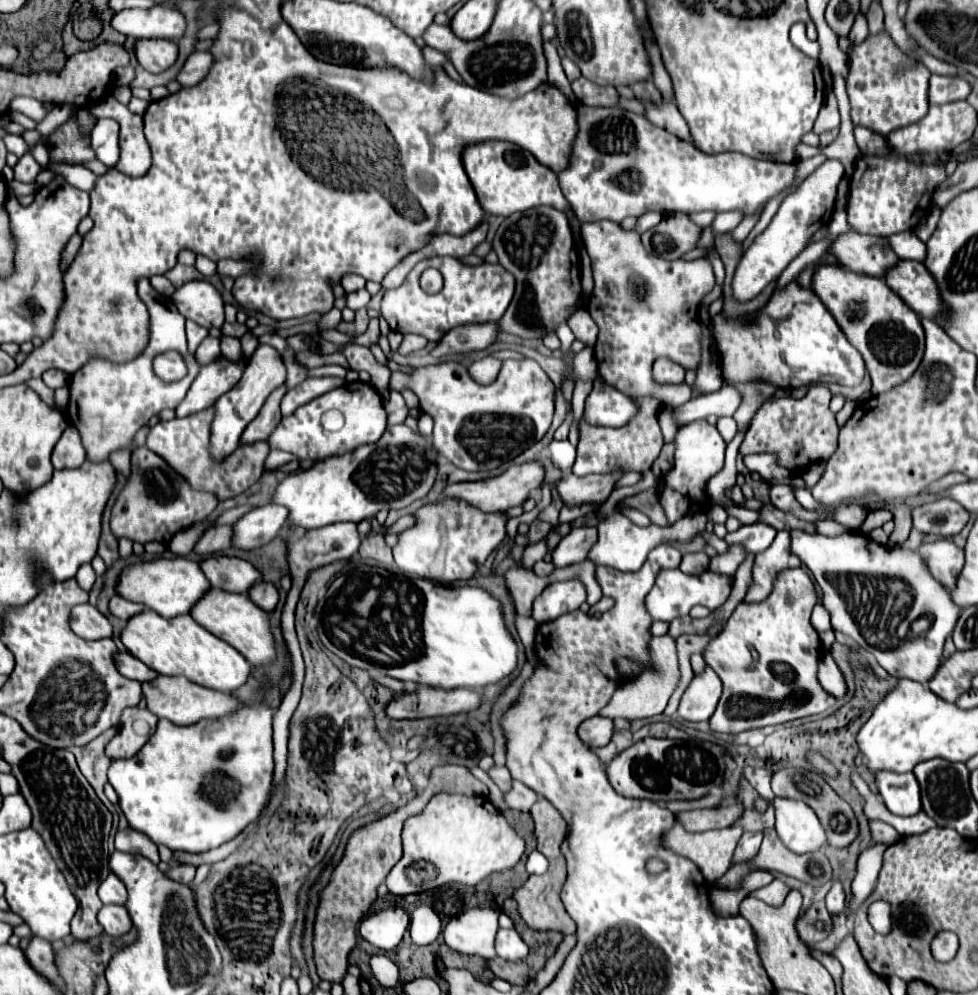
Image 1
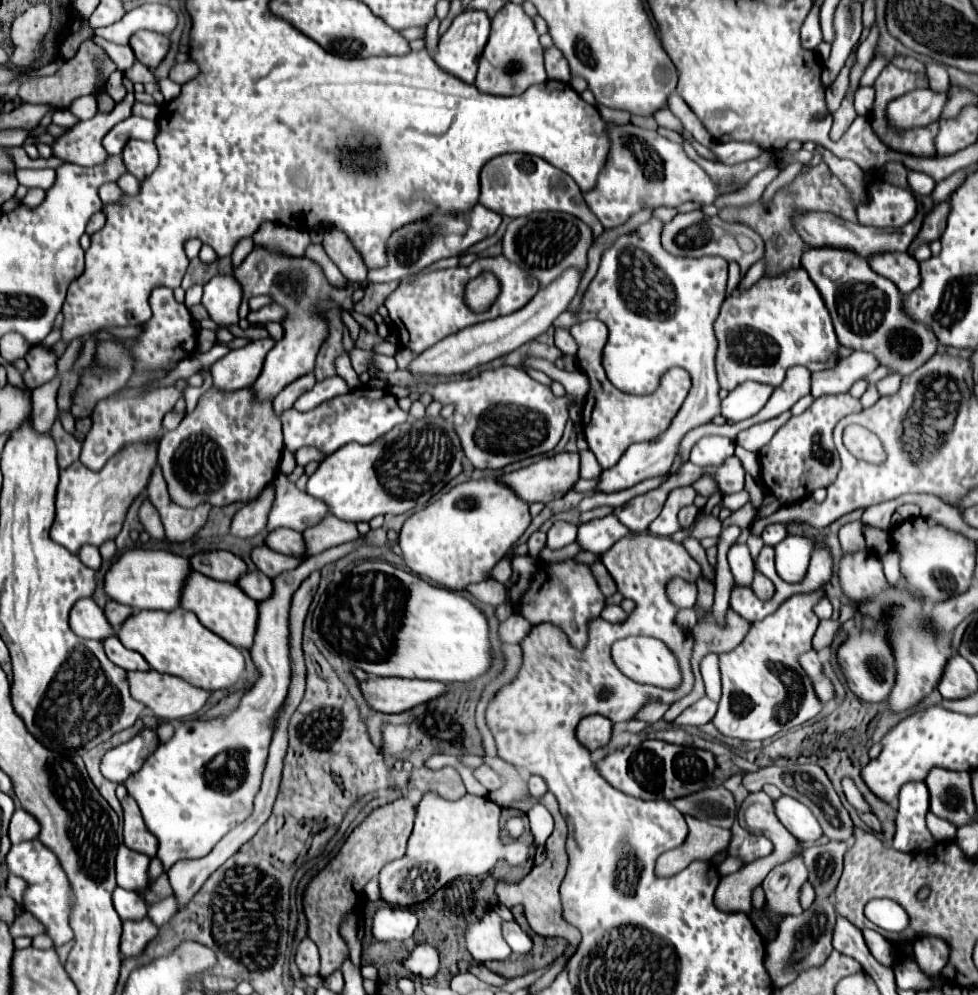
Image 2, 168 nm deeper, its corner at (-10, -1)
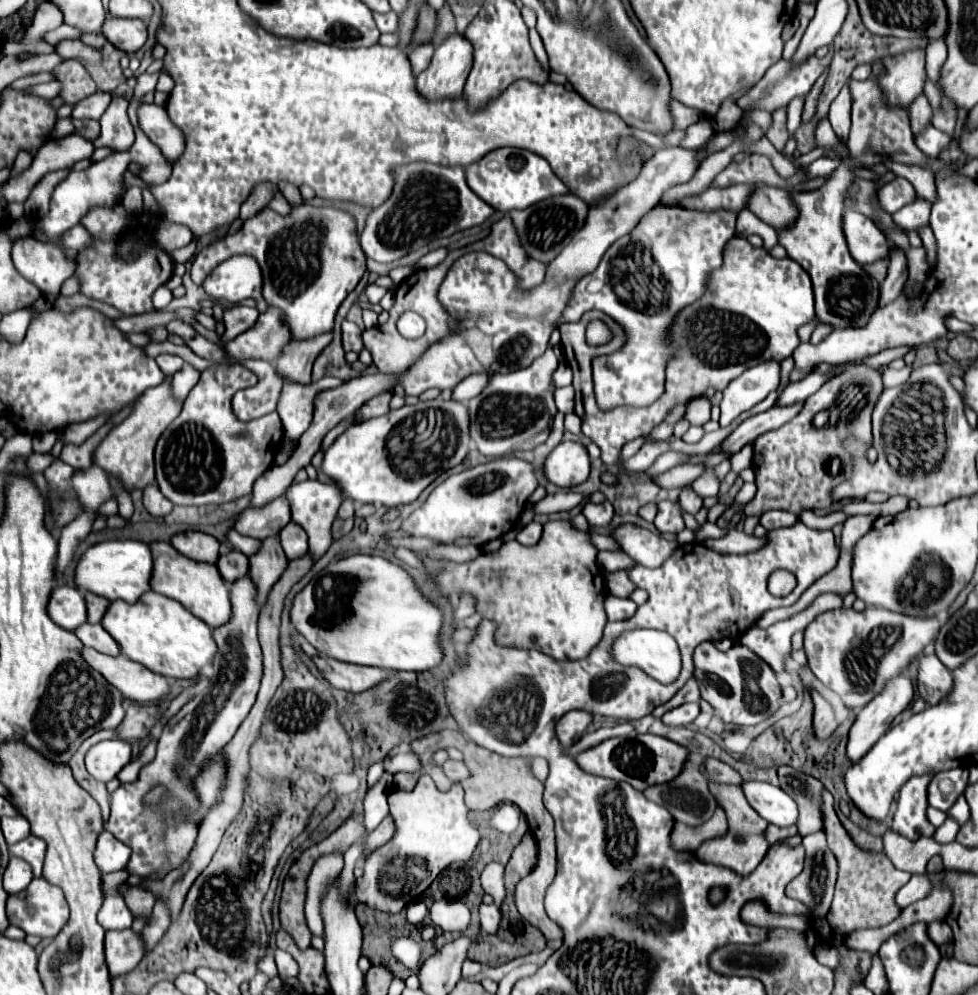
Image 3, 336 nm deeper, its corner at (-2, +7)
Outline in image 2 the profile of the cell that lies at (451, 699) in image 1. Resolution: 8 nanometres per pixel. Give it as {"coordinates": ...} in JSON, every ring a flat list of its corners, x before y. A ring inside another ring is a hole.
{"coordinates":[[369,677,365,681,359,681,359,689,369,707,381,713,401,713,447,691,447,687,439,681,401,677]]}

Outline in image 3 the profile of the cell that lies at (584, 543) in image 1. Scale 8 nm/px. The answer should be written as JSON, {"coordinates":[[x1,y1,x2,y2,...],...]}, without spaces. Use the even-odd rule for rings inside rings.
{"coordinates":[[587,501,587,503,583,505,583,511,581,511,581,513,587,517,587,521,589,521,591,527,607,527,607,525,611,523,613,515,615,515,613,505,611,505,609,501,603,501,603,503,599,503,599,505]]}

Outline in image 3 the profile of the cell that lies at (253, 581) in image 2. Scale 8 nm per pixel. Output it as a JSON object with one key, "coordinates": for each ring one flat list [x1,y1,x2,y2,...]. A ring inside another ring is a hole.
{"coordinates":[[231,549,231,551,225,551,219,561,217,561,217,569,221,573,221,577,229,583,233,583,235,579,241,579,243,575,249,573,249,559,247,555,243,555,241,551,237,549]]}

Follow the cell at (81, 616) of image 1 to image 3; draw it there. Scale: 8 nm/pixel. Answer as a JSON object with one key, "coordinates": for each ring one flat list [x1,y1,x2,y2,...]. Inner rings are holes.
{"coordinates":[[61,585,57,591,51,595,51,605,49,605,51,619,59,623,59,627,75,631,83,623,87,623,87,607,83,595,75,587]]}

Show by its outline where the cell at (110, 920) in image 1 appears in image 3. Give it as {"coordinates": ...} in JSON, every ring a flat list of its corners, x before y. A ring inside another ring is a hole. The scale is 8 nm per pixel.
{"coordinates":[[133,929,107,931,105,935,105,959,111,975,123,975,131,971,145,955,145,941,141,933]]}

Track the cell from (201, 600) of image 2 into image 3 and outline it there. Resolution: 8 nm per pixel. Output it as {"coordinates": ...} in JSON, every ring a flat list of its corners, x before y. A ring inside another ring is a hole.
{"coordinates":[[153,543,153,577,151,577,151,589,179,601,183,607,187,607,193,615,197,615,201,621,205,621,211,629,227,623,231,619,231,599,229,599,229,587,219,575,215,565,209,563,197,563,175,551,169,543]]}

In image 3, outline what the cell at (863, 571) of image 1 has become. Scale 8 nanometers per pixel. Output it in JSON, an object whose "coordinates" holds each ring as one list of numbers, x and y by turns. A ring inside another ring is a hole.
{"coordinates":[[901,673,901,675,897,675,895,679,887,681,887,685,883,687,883,691,881,691,879,695,875,695,875,699,873,699,865,709,859,711,859,715,857,715,857,719,855,719,853,727,851,727,849,743,847,743,847,755,849,755,849,759,851,759,853,763,859,761,859,757,863,757,863,755,879,741,879,737,885,733,887,725,889,725,903,709,909,707,909,703,913,701,913,695,915,695,915,685,913,685,911,677,905,675,905,673]]}

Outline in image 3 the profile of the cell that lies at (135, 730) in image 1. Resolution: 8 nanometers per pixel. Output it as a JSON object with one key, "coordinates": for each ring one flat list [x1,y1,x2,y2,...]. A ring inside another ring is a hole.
{"coordinates":[[123,739,101,741,93,745,85,757,87,771,103,783,111,781,129,761,131,761,131,743]]}

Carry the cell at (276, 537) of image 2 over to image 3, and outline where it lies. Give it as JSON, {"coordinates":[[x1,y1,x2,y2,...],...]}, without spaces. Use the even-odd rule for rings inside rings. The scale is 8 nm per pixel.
{"coordinates":[[279,497,261,509,247,507,239,515,235,523,235,531,247,537,255,537,255,539,267,539,271,535,279,535,279,531,285,527,289,519,291,519,289,503,285,497]]}

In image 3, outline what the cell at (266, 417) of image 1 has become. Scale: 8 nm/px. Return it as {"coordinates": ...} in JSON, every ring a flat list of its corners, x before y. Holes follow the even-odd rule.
{"coordinates":[[331,333,287,345,287,349,275,361,275,371,283,381,309,385,313,361,329,343,331,343]]}

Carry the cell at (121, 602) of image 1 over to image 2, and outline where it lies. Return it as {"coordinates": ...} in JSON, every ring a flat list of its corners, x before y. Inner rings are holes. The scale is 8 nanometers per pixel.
{"coordinates":[[109,601,103,611,105,611,105,617,107,617,107,621,111,623,111,627,113,627,115,631,117,631,117,629,121,627,121,623,133,613,131,607,121,605,121,603,115,603,115,601]]}

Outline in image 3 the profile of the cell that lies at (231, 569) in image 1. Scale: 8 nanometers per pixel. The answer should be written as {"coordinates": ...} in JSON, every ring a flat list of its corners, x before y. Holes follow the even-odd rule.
{"coordinates":[[187,531,181,535,175,535,171,539,171,545,185,557,201,563,211,563,215,565,219,559,219,541,207,533,199,531]]}

